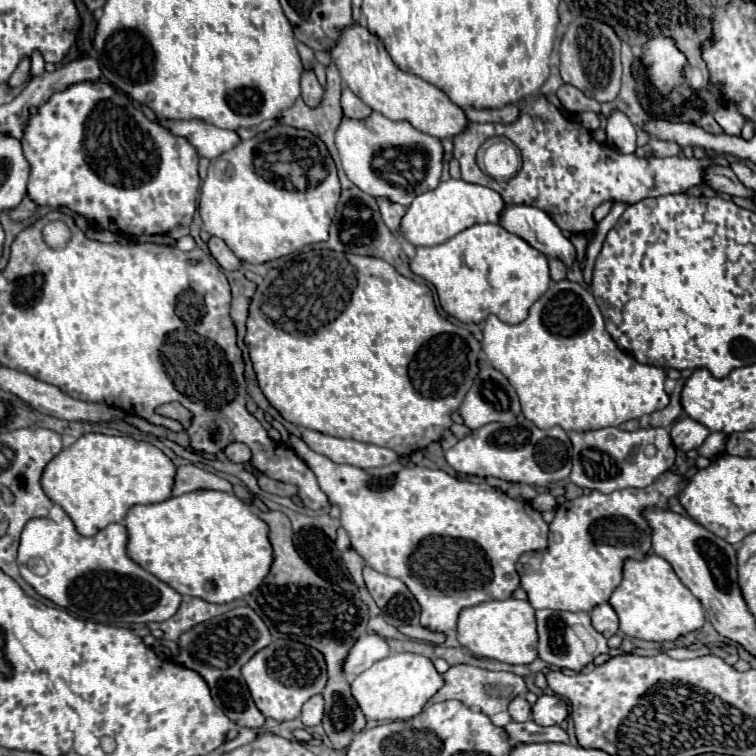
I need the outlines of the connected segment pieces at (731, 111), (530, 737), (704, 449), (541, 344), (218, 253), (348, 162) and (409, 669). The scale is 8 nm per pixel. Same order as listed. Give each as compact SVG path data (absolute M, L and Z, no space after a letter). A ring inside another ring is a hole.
M729 103L729 105L719 107L713 115L715 115L715 121L717 121L717 123L723 127L723 131L729 133L729 135L739 135L741 129L743 129L743 125L745 125L745 121L747 121L747 119L739 113L739 109L737 109L735 103Z
M511 721L509 725L505 725L505 731L513 743L545 743L545 741L567 743L569 741L567 733L559 725L541 727L535 721L525 721L525 723Z
M711 433L703 441L703 445L697 449L697 453L707 459L715 459L715 457L723 455L725 453L725 437L727 437L725 433Z
M559 281L531 305L525 323L507 325L495 315L485 319L483 327L483 353L493 369L499 369L515 387L523 415L533 421L539 429L551 429L555 425L565 431L591 431L603 427L619 427L629 419L639 419L641 415L651 415L669 405L669 395L665 393L665 371L653 365L641 365L631 355L617 349L609 333L605 331L603 315L591 295L579 283Z
M211 237L207 245L209 245L209 251L211 251L211 255L215 257L215 261L217 261L225 271L237 271L237 269L241 269L241 259L239 259L221 239Z
M373 113L365 121L343 119L335 133L335 145L345 175L367 195L387 197L389 201L407 207L419 193L439 185L443 169L441 141L413 129L407 121L389 121L379 113Z
M395 653L357 675L351 683L351 693L367 719L399 721L411 719L423 711L429 699L443 687L443 677L431 659L415 653Z

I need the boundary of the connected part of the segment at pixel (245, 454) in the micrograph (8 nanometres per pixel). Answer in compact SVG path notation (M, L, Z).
M231 443L225 447L225 455L235 463L249 463L251 461L251 449L243 443Z

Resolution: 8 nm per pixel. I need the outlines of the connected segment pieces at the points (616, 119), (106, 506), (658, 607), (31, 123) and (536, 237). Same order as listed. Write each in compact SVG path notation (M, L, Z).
M615 111L609 119L607 119L607 145L619 149L619 153L633 153L635 151L635 127L631 125L631 121Z
M87 433L81 435L71 447L63 449L43 471L41 485L47 497L61 505L67 515L73 519L75 529L91 537L105 529L111 523L123 523L127 517L127 511L135 505L149 505L149 503L161 503L171 497L171 485L175 479L175 465L173 461L155 445L147 441L135 441L133 437L127 435L103 435L103 433Z
M649 553L643 561L629 559L625 563L623 581L611 595L609 603L619 615L619 629L625 635L641 641L667 643L705 625L705 611L701 601L679 581L671 565L653 553Z
M103 79L81 81L79 85L69 85L65 91L53 93L49 101L27 119L21 145L31 167L27 195L39 207L67 207L95 221L103 231L131 237L165 235L179 225L189 227L193 223L201 185L195 147L185 137L175 137L167 127L155 121L149 123L141 113L135 113L131 101Z
M507 205L501 213L501 225L547 257L561 259L565 265L577 261L577 251L547 213L529 205Z

